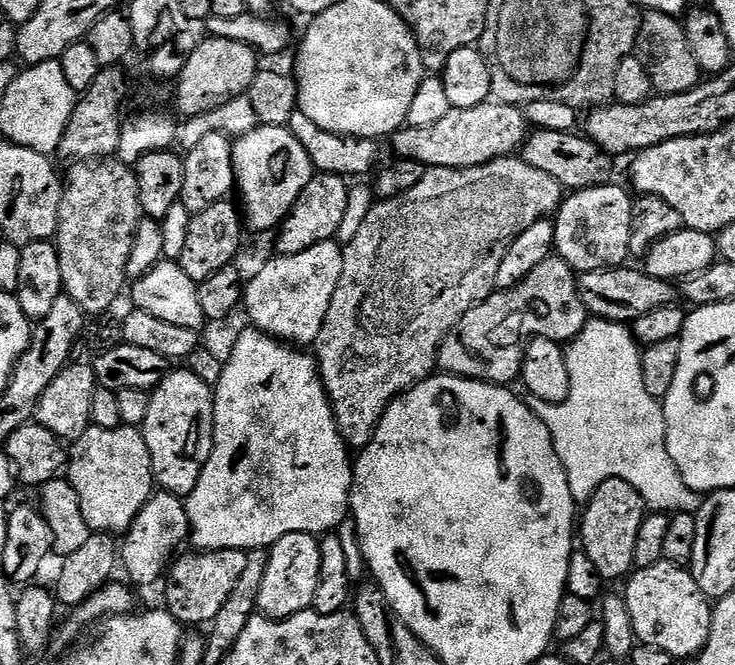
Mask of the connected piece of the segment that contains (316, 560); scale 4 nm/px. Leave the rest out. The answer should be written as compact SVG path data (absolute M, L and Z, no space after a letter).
M313 533L286 534L286 538L272 545L268 552L266 578L262 578L262 590L258 590L257 609L272 620L284 620L309 611L314 602L314 590L318 590L321 566L320 540Z

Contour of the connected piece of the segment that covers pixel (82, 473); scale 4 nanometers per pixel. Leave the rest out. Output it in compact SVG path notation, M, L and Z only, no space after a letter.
M121 426L116 429L90 427L82 438L74 441L70 448L70 463L66 468L66 479L72 483L82 505L82 518L90 531L109 534L124 534L138 518L139 512L146 506L154 493L152 463L146 438L139 427Z

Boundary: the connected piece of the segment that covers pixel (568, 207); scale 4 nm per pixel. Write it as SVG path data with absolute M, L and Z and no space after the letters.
M609 182L573 191L555 213L555 255L563 258L576 273L619 268L627 261L624 259L629 259L633 197L628 196L629 189L625 188Z

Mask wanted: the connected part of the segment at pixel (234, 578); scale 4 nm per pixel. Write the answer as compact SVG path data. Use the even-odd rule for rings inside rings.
M223 548L213 552L201 552L199 550L189 551L189 556L183 554L175 557L174 563L168 568L164 586L164 604L163 607L174 617L182 626L188 624L211 625L212 620L222 610L226 603L226 598L234 594L234 586L238 586L238 578L246 571L246 562L248 561L248 552L238 548Z

